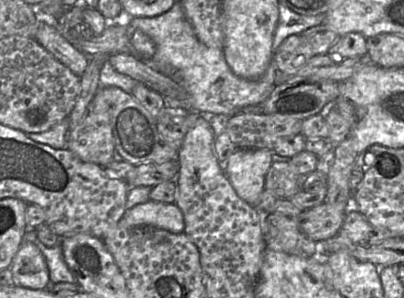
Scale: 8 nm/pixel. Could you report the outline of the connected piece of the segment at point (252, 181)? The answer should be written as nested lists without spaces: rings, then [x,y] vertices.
[[[237,149],[223,165],[235,192],[256,207],[265,189],[265,177],[273,163],[272,150]]]

